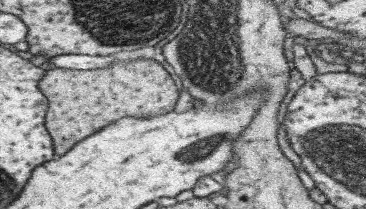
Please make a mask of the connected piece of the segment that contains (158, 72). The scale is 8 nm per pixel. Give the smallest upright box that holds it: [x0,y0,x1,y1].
[38,59,179,155]

